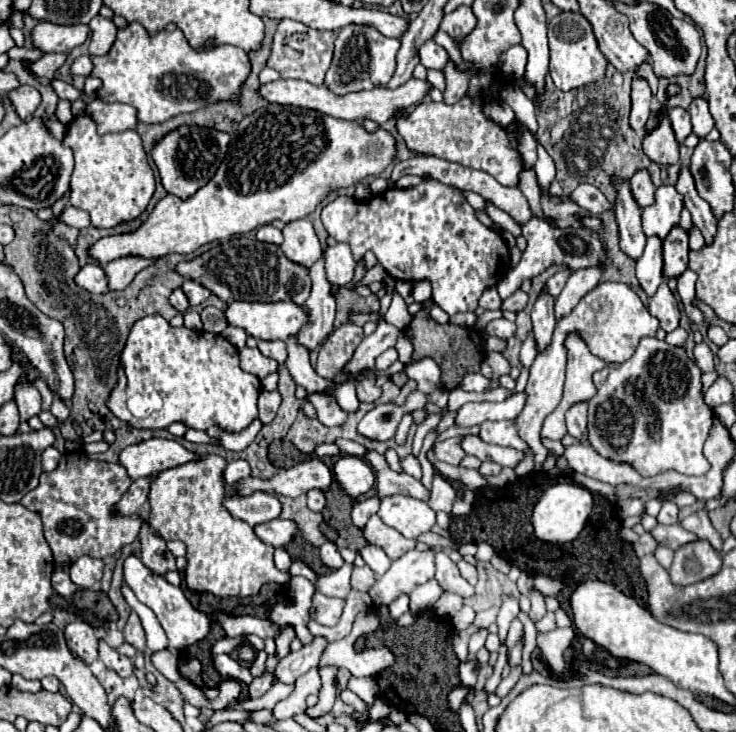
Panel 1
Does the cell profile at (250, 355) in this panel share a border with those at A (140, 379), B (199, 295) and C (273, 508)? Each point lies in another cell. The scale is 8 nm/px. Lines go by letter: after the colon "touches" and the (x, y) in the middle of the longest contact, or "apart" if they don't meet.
A: touches (243, 369)
B: apart
C: apart

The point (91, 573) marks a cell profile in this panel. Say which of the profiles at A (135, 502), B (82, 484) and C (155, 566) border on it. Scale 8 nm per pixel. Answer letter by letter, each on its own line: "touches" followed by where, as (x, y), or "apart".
A: apart
B: touches (90, 557)
C: apart

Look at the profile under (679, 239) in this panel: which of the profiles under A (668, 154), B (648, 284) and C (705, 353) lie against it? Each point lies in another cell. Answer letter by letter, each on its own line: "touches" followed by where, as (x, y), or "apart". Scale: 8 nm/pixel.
A: apart
B: touches (661, 261)
C: apart

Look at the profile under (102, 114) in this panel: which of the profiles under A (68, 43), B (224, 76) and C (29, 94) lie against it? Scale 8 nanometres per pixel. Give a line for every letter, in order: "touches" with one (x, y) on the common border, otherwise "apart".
A: apart
B: touches (124, 103)
C: apart

